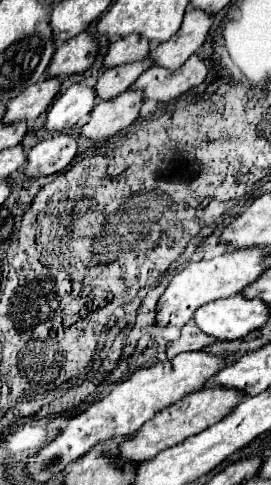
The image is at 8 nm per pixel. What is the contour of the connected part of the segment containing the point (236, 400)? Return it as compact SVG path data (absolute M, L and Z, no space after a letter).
M220 384L206 386L198 392L192 392L192 396L184 396L184 400L172 404L172 408L164 408L164 412L158 412L152 420L148 420L148 424L144 424L144 428L140 428L130 442L124 442L120 446L120 452L122 452L124 460L130 460L130 462L152 460L158 452L172 448L180 442L184 442L186 438L200 434L208 426L220 422L226 414L230 414L242 402L242 398L246 398L246 394L242 390L226 388Z

